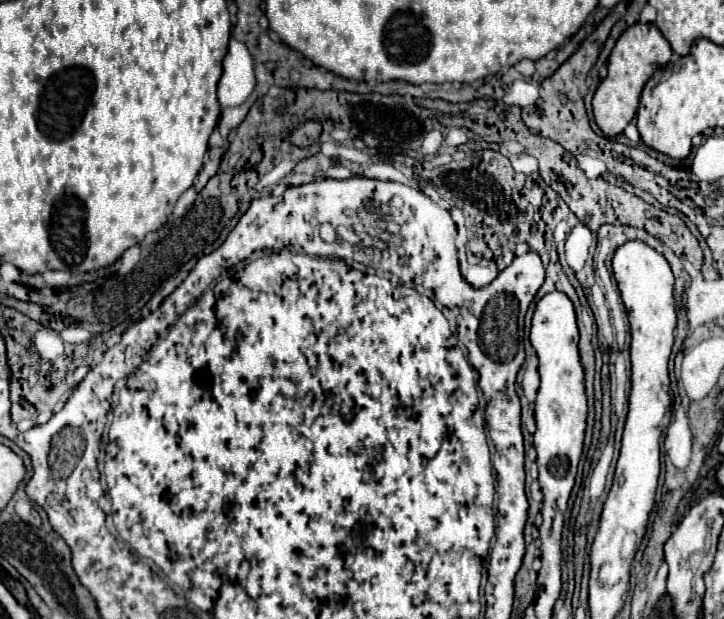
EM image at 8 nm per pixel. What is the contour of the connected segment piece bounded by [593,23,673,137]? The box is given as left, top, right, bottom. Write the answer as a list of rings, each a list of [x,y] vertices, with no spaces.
[[[635,23],[621,33],[607,61],[609,73],[601,81],[593,97],[593,119],[597,127],[603,131],[603,135],[615,137],[623,133],[627,123],[635,117],[643,85],[655,73],[657,67],[669,63],[671,53],[673,51],[669,47],[669,41],[661,35],[661,31],[653,23]]]

